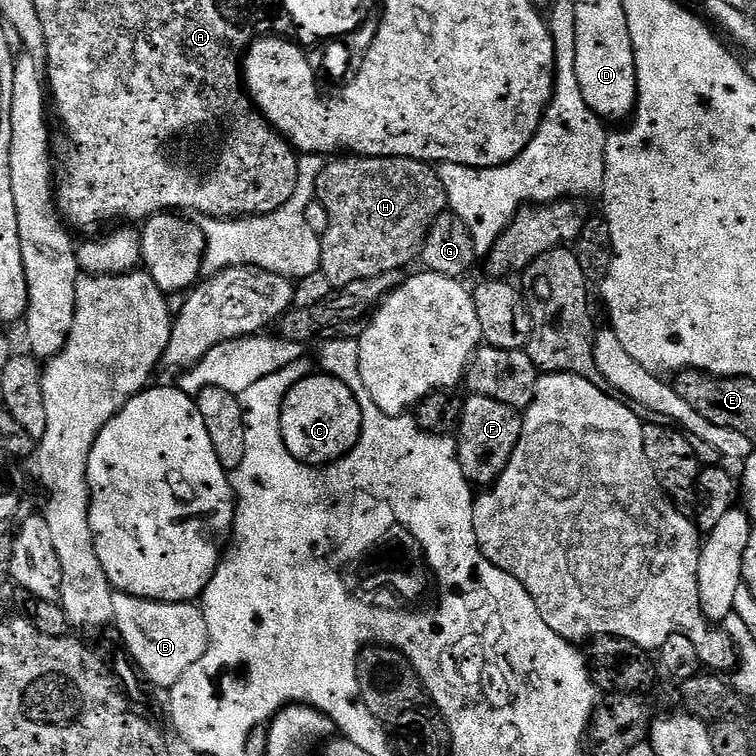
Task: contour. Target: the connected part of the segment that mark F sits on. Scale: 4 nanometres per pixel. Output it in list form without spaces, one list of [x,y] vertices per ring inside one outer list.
[[[469,395],[467,399],[468,401],[466,399],[463,401],[460,409],[460,426],[458,429],[456,456],[460,460],[462,474],[466,477],[469,484],[473,486],[488,486],[500,475],[500,471],[504,468],[508,457],[515,450],[524,421],[521,413],[517,409],[506,406],[494,398]]]

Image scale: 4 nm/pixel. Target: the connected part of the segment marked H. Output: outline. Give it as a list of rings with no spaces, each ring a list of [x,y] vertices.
[[[344,154],[339,158],[332,158],[325,163],[322,174],[316,183],[315,199],[319,200],[329,214],[329,226],[324,235],[320,236],[320,271],[326,278],[330,278],[333,289],[346,286],[350,282],[358,282],[362,278],[374,278],[378,274],[387,272],[397,272],[407,269],[407,264],[411,260],[415,261],[419,257],[422,246],[426,242],[426,234],[430,226],[448,208],[448,195],[440,181],[440,173],[431,163],[415,160],[414,158],[402,158],[401,156],[357,156],[355,154]]]

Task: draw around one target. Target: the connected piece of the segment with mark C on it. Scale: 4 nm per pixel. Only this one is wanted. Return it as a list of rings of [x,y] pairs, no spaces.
[[[313,374],[298,382],[285,395],[280,429],[286,450],[290,450],[294,458],[304,464],[323,466],[345,456],[358,442],[362,410],[346,382],[327,374]]]

